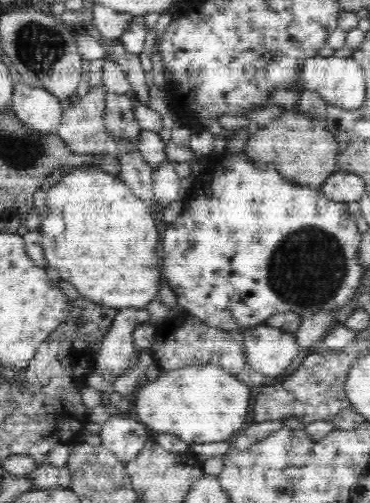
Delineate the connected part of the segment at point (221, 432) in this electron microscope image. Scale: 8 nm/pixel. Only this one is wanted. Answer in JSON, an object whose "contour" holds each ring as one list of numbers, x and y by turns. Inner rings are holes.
{"contour":[[197,364,165,371,156,380,139,387,134,404,137,418,152,435,176,435,192,444,230,442,245,429,251,387,215,364]]}

